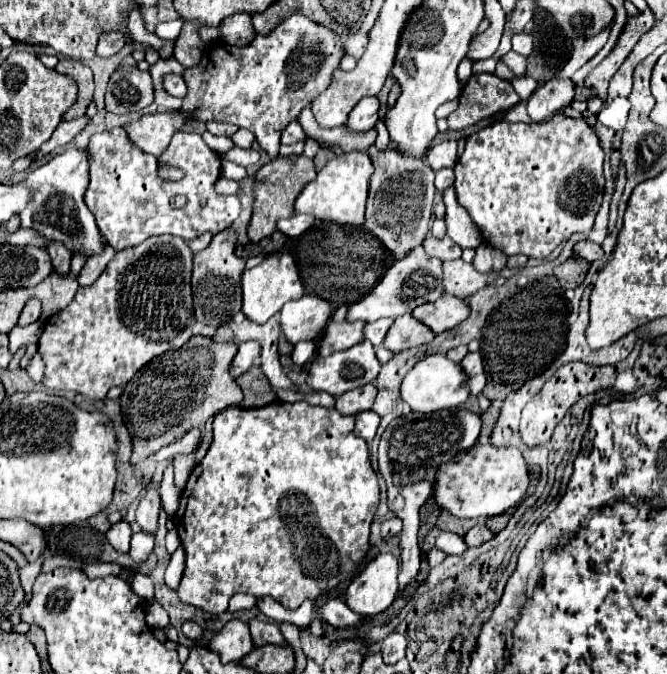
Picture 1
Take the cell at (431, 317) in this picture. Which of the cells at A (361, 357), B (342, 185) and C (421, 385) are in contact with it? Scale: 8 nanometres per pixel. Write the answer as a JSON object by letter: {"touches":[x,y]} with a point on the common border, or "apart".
{"A":"apart","B":"apart","C":"apart"}

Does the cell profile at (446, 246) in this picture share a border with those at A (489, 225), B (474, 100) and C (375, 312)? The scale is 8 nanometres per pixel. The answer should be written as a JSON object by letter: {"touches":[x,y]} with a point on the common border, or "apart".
{"A":"apart","B":"apart","C":{"touches":[431,255]}}

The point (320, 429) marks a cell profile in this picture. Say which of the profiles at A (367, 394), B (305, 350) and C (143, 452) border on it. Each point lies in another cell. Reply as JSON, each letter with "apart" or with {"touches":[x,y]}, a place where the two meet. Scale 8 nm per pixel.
{"A":{"touches":[343,414]},"B":"apart","C":{"touches":[225,408]}}

